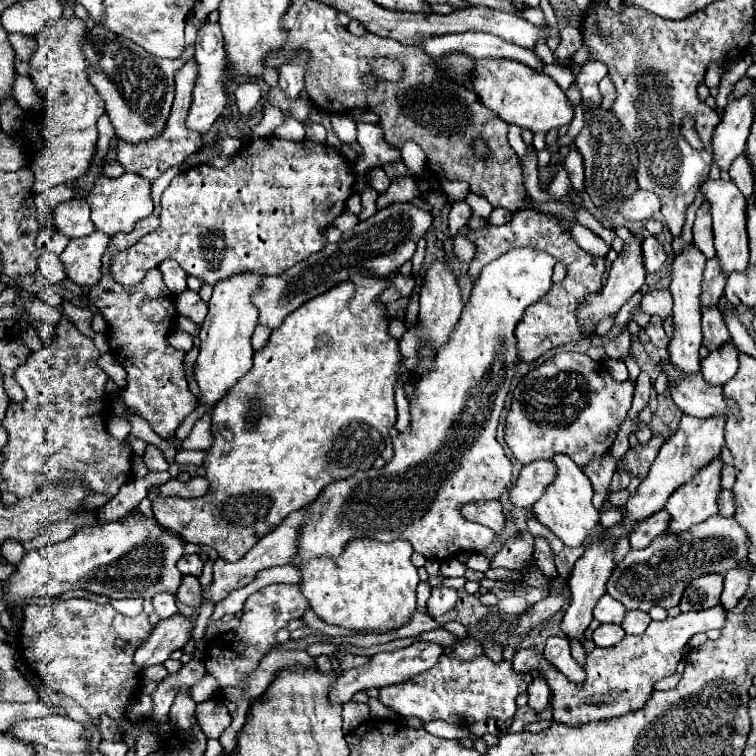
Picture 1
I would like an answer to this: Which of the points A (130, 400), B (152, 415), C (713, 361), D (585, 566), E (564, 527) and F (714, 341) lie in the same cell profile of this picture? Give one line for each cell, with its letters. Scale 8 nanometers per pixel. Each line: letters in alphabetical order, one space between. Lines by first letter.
A B
C
D
E
F

